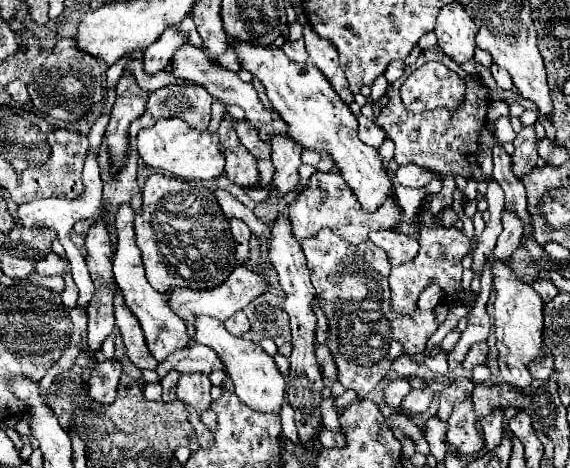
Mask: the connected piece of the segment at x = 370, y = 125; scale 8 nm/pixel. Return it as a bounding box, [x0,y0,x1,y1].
[358,115,386,147]

